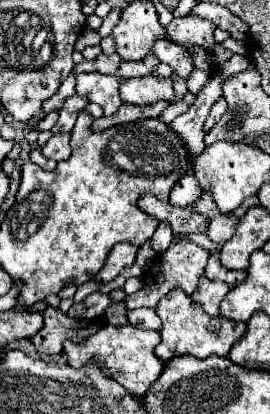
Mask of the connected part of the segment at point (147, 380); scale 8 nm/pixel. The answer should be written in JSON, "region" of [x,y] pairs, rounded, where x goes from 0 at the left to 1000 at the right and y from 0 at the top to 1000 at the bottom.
{"region":[[[381,787],[367,802],[352,802],[344,812],[330,812],[322,821],[307,821],[307,831],[278,831],[278,826],[248,826],[233,850],[248,860],[248,874],[270,889],[293,889],[315,879],[315,865],[359,855],[381,865],[389,884],[381,894],[426,913],[448,932],[463,932],[500,961],[530,961],[530,952],[552,942],[552,932],[596,908],[611,874],[589,870],[567,845],[574,836],[596,826],[596,812],[581,797],[522,797],[500,787]]]}

